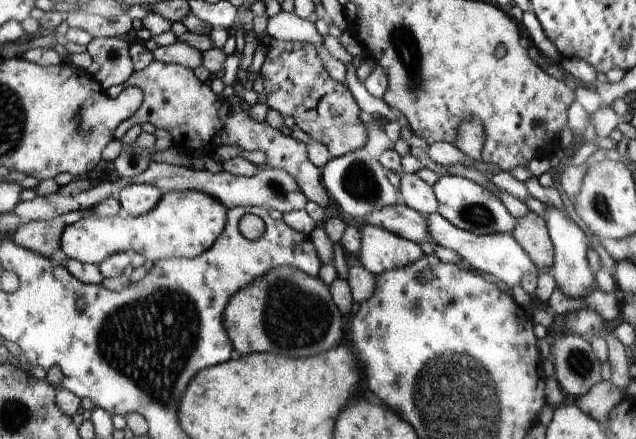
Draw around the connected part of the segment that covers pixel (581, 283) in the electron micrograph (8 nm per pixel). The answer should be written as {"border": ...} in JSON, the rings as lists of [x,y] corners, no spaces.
{"border":[[[547,204],[546,206],[546,225],[554,246],[554,263],[549,273],[553,275],[556,286],[567,298],[586,298],[587,290],[596,283],[595,275],[589,267],[590,259],[587,259],[587,250],[589,251],[591,248],[587,236],[585,236],[587,231],[574,216],[569,218],[559,210]]]}

